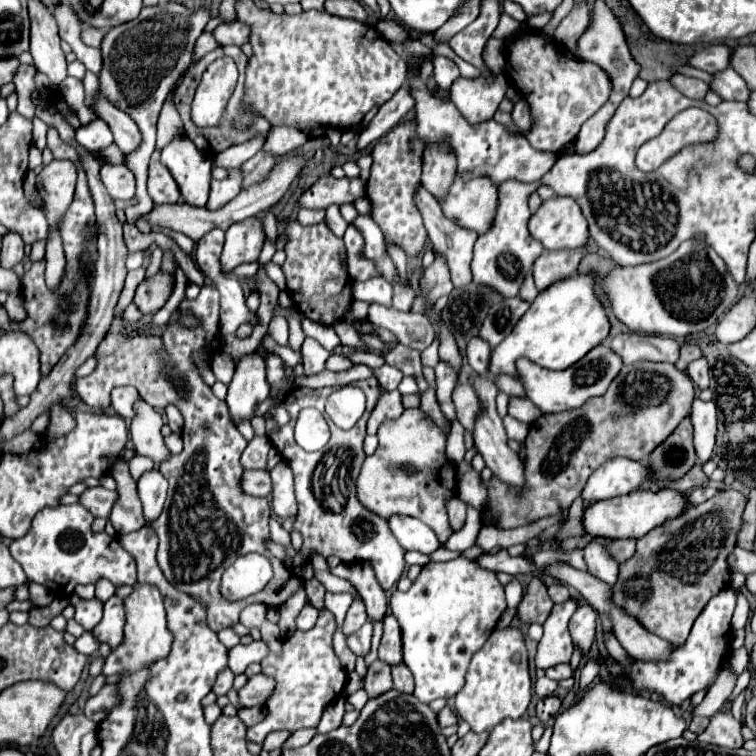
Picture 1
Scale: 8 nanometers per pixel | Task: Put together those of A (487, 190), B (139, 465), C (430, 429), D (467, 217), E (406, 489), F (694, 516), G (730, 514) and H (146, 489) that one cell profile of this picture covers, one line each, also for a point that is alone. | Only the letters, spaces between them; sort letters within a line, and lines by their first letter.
A D
B
C E
F G
H

